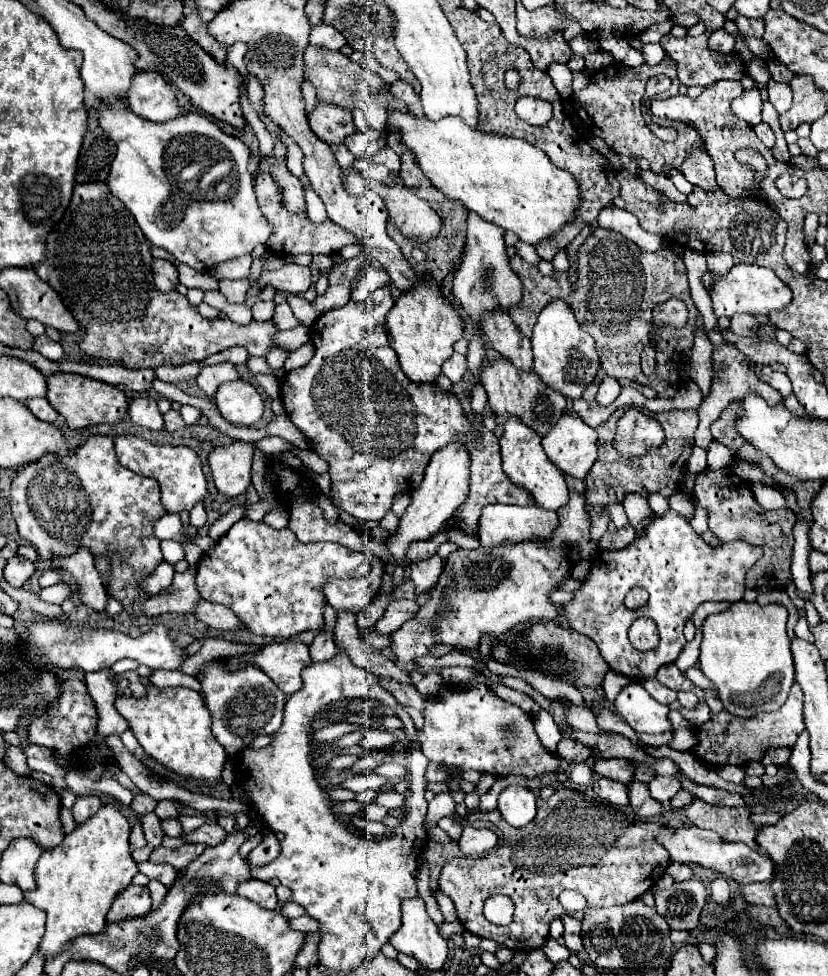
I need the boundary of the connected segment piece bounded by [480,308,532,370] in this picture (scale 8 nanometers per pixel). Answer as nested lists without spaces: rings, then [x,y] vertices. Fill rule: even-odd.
[[[494,308],[492,312],[482,312],[480,328],[490,340],[490,344],[518,368],[532,368],[532,348],[530,338],[518,332],[518,326],[504,308]]]

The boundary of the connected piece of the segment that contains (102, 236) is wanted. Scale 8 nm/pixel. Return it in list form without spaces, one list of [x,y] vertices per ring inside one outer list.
[[[90,182],[74,186],[70,206],[66,208],[62,220],[48,234],[46,240],[46,260],[34,264],[38,278],[50,284],[62,298],[64,306],[70,310],[74,320],[80,324],[84,336],[78,342],[80,350],[88,356],[120,362],[126,368],[156,368],[156,366],[180,366],[188,362],[198,362],[210,354],[222,352],[232,346],[244,346],[250,356],[266,356],[274,346],[272,336],[278,332],[274,322],[256,322],[240,326],[226,316],[216,320],[206,320],[188,302],[186,296],[174,292],[160,292],[152,280],[152,256],[150,242],[138,228],[134,216],[126,206],[110,194],[104,182]]]

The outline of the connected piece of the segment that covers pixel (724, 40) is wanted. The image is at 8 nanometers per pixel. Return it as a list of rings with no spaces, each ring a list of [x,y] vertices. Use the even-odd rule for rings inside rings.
[[[720,28],[720,30],[712,32],[712,36],[708,40],[708,48],[726,54],[726,52],[732,52],[734,50],[734,42],[736,42],[734,36],[730,32],[726,32],[724,28]]]

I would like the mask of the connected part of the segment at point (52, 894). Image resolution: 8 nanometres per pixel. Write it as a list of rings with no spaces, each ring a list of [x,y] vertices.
[[[112,800],[90,816],[86,822],[66,834],[64,842],[52,850],[46,850],[36,862],[36,890],[24,892],[24,898],[48,914],[46,934],[40,942],[44,956],[60,952],[62,944],[82,934],[102,932],[106,926],[106,914],[120,890],[124,890],[138,864],[132,860],[130,850],[130,822]]]

